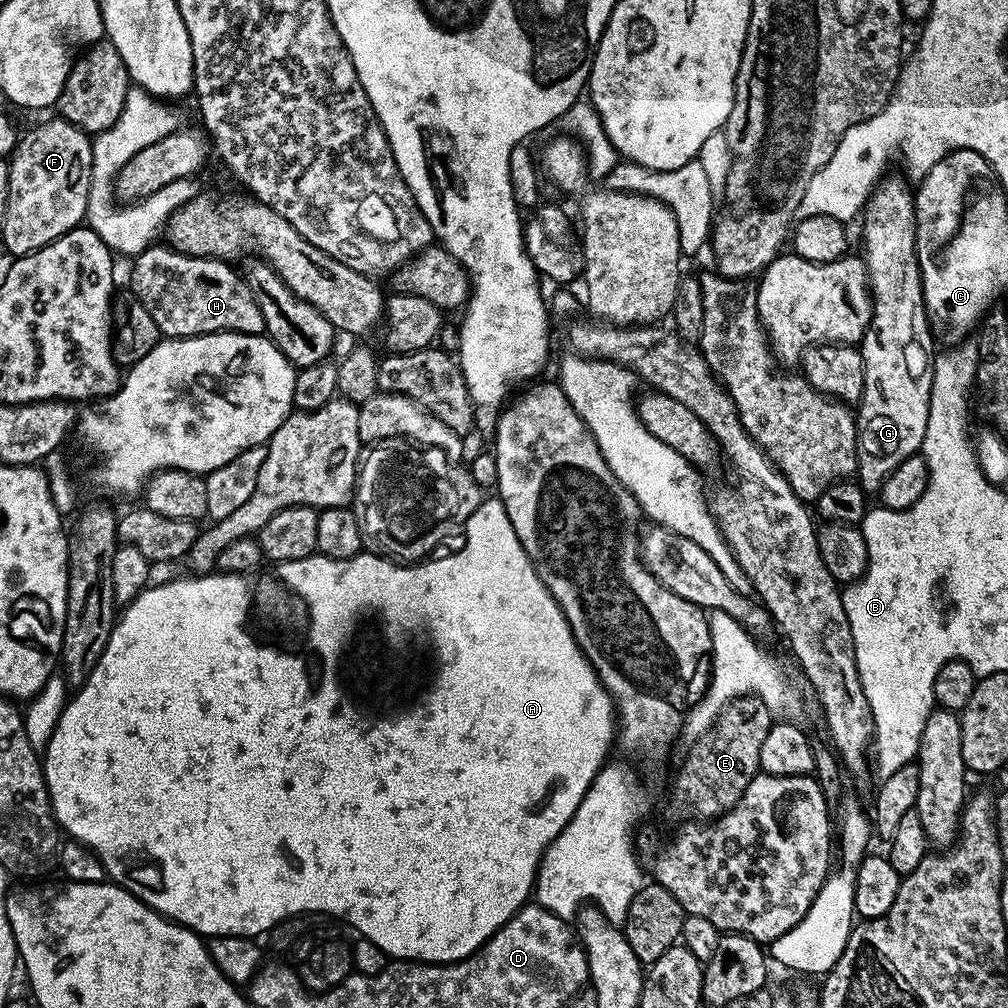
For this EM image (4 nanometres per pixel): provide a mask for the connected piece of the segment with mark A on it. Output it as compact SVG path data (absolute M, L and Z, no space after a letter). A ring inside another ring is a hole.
M492 498L485 504L477 503L472 509L472 516L466 521L466 528L468 537L457 552L440 556L437 560L428 560L425 564L412 564L409 568L404 565L407 563L385 558L383 555L371 556L368 550L361 551L359 556L349 560L335 560L329 556L313 554L298 562L269 567L269 572L257 571L255 575L235 576L225 572L187 574L181 580L168 580L165 584L153 583L137 594L129 604L123 605L122 611L117 615L116 623L112 625L110 642L106 642L106 650L102 650L98 666L94 666L90 678L86 678L86 682L79 685L71 699L65 703L64 712L58 718L58 726L54 726L54 734L42 753L52 812L56 815L56 823L60 825L63 835L86 845L102 862L105 877L111 883L120 885L160 915L191 928L204 938L260 938L278 922L287 920L290 916L309 914L308 912L329 912L330 915L353 924L363 939L374 942L374 946L378 946L396 962L454 964L478 951L518 909L529 903L536 883L536 871L540 869L544 851L551 846L554 838L558 838L570 818L574 818L574 810L578 810L592 779L600 773L609 759L608 751L614 748L618 717L611 696L577 646L558 602L554 602L550 590L546 590L542 578L538 578L526 550L522 550L522 542L518 542L518 534L514 534L514 526L510 526L510 518L504 512L504 503L499 498Z

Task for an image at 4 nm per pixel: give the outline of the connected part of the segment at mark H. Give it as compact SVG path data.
M150 246L145 252L135 257L132 268L132 285L130 291L142 302L157 323L158 330L168 338L185 336L208 336L212 332L241 332L247 336L259 336L264 332L262 310L250 294L250 286L243 275L235 272L231 263L213 260L210 256L187 256L177 252L171 246L156 248Z

